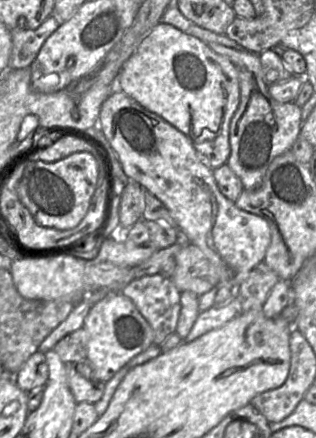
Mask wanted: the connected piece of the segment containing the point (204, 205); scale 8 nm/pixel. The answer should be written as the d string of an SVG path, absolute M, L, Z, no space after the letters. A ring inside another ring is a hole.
M116 78L112 94L101 106L99 119L105 138L129 180L138 183L165 205L179 228L187 234L190 243L198 246L216 268L219 285L237 287L249 272L264 260L271 242L268 222L256 214L239 209L235 202L226 198L217 186L213 169L199 156L192 140L120 90Z

